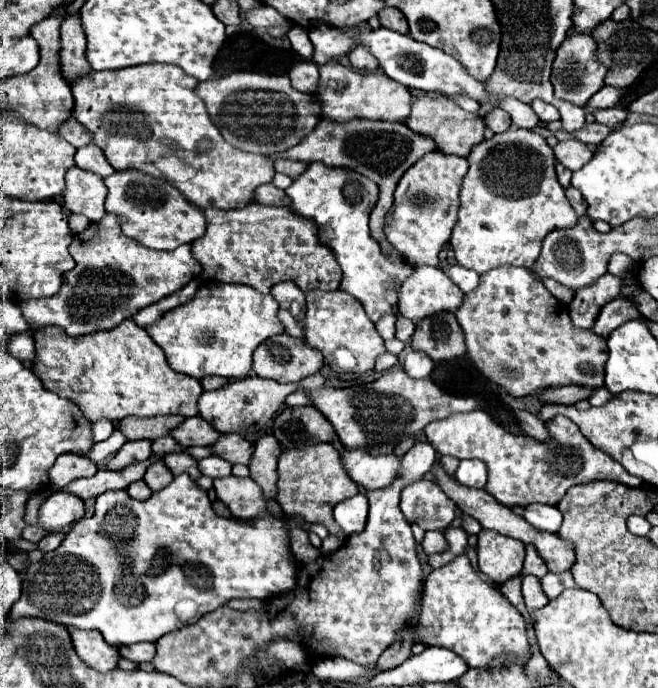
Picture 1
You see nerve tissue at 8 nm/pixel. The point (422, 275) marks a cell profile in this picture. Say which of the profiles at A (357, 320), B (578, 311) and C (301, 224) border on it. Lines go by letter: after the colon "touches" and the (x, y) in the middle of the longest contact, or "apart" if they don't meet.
A: apart
B: apart
C: apart

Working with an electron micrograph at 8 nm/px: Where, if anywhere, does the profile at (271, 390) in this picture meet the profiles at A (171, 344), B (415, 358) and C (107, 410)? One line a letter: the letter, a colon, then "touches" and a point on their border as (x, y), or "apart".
A: touches (241, 378)
B: apart
C: touches (197, 401)

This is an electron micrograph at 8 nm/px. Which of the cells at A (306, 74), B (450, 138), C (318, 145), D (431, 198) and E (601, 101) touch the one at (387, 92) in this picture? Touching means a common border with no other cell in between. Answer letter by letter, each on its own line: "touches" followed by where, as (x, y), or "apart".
A: touches (318, 79)
B: touches (410, 109)
C: touches (362, 118)
D: apart
E: apart

